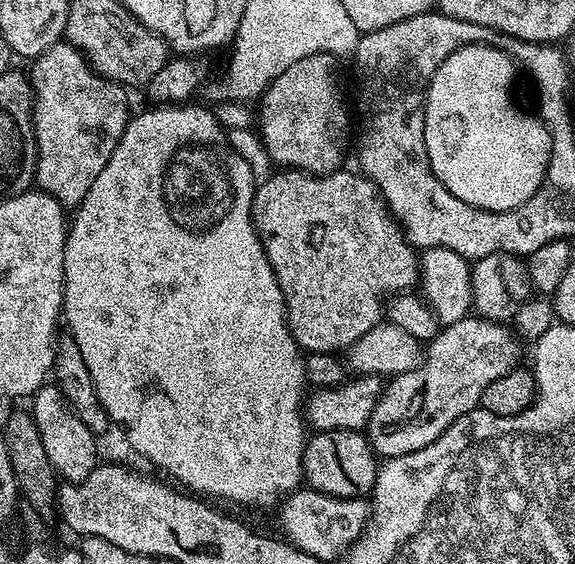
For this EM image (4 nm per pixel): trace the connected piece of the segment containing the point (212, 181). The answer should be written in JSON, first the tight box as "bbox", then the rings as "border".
{"bbox":[64,105,308,508],"border":[[[154,105],[149,108],[151,111],[142,111],[139,115],[137,112],[126,124],[116,149],[112,149],[108,165],[100,169],[95,187],[88,189],[88,197],[84,197],[82,204],[73,212],[64,249],[64,327],[70,330],[67,331],[69,338],[76,341],[76,349],[80,349],[84,357],[100,405],[111,424],[119,423],[122,426],[136,454],[143,455],[160,470],[167,471],[175,484],[195,496],[210,501],[223,499],[226,503],[251,503],[254,507],[277,508],[284,497],[299,490],[304,483],[302,450],[308,438],[308,427],[304,422],[304,400],[308,395],[304,355],[290,332],[284,293],[280,293],[276,273],[264,253],[250,215],[256,186],[252,171],[245,164],[244,157],[232,149],[217,117],[206,107],[190,106]]]}

